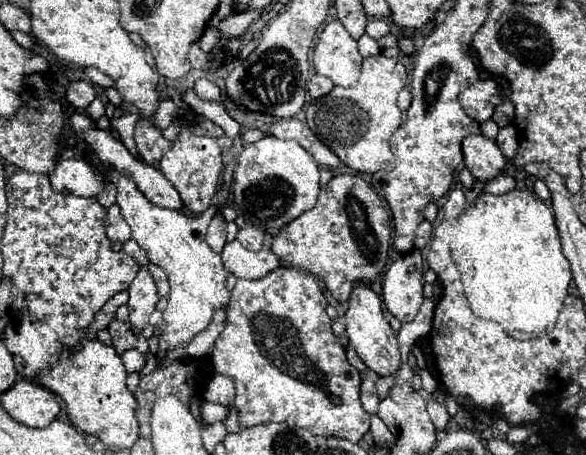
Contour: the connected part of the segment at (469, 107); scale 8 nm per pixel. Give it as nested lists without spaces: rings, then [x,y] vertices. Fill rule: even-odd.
[[[481,80],[459,94],[461,108],[477,122],[491,118],[493,108],[499,104],[499,84],[495,80]]]

